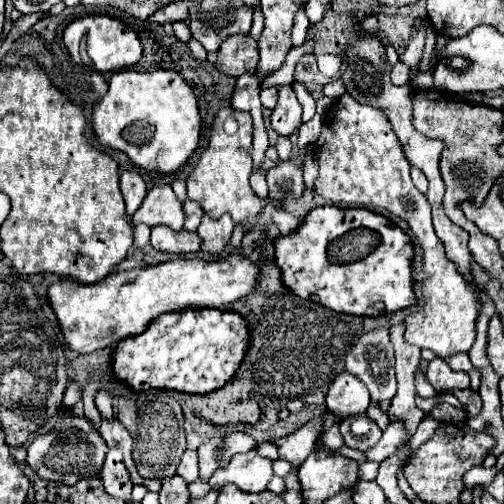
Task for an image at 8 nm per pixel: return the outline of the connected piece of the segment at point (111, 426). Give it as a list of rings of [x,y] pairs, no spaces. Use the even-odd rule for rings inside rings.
[[[104,421],[102,427],[100,427],[100,435],[102,435],[102,439],[106,441],[108,449],[118,447],[118,449],[122,451],[122,455],[124,455],[124,465],[126,465],[126,469],[128,469],[130,479],[132,479],[134,485],[146,485],[148,491],[160,493],[160,487],[162,487],[160,481],[148,481],[148,479],[142,479],[142,477],[138,475],[136,465],[134,465],[134,461],[132,461],[132,437],[128,435],[128,431],[124,429],[124,425],[122,425],[120,421],[112,421],[112,423],[110,423],[110,421]]]

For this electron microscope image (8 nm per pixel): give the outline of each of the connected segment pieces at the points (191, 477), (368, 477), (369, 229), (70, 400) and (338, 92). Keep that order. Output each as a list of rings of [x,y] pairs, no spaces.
[[[186,449],[182,455],[182,461],[178,465],[178,475],[182,475],[188,483],[198,479],[198,455],[192,449]]]
[[[366,461],[366,463],[362,463],[360,465],[360,469],[358,469],[358,475],[360,475],[360,479],[364,479],[364,481],[374,481],[376,479],[376,471],[378,471],[378,463],[372,463],[372,461]]]
[[[316,207],[296,231],[274,239],[274,251],[284,287],[332,311],[376,317],[416,303],[410,275],[410,237],[368,209]]]
[[[74,381],[69,382],[63,397],[62,407],[72,409],[74,408],[75,404],[80,400],[80,398],[81,390],[79,384]]]
[[[333,82],[324,86],[323,93],[332,100],[339,99],[346,92],[343,82]]]

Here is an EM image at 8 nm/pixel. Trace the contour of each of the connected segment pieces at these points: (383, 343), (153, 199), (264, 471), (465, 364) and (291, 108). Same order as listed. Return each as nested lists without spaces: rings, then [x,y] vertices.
[[[380,327],[362,333],[346,355],[346,371],[368,387],[372,399],[392,399],[396,395],[396,373],[388,329]]]
[[[170,185],[152,187],[142,203],[142,207],[132,217],[134,223],[146,223],[150,227],[154,225],[166,225],[174,231],[180,231],[184,225],[184,211],[182,203],[176,199]]]
[[[252,449],[248,453],[234,455],[226,469],[216,469],[216,473],[210,477],[210,485],[220,489],[226,483],[236,483],[242,491],[262,493],[272,477],[272,459],[262,457],[256,449]]]
[[[452,355],[452,359],[446,359],[446,363],[454,369],[454,371],[470,371],[472,363],[468,359],[468,355]]]
[[[278,85],[278,105],[272,111],[272,127],[278,135],[290,135],[302,123],[302,105],[290,85]]]

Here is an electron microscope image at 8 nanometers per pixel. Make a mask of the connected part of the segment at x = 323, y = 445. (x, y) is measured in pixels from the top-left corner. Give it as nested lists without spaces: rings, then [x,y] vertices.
[[[332,425],[330,429],[326,429],[322,435],[320,435],[320,439],[316,441],[316,449],[340,449],[344,445],[344,441],[342,441],[342,433],[340,433],[340,429],[338,429],[338,425]]]

